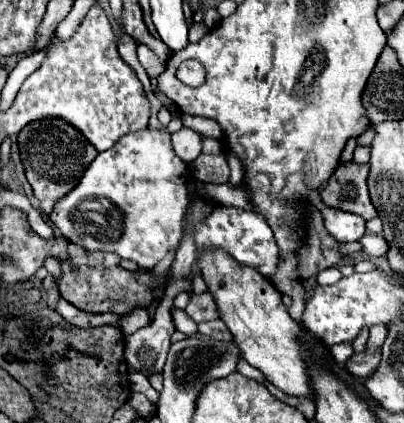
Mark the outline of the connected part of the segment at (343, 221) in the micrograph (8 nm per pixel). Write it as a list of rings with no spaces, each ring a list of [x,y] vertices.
[[[316,190],[309,191],[308,198],[323,213],[327,232],[337,242],[355,242],[366,233],[366,221],[361,216],[325,206]]]

